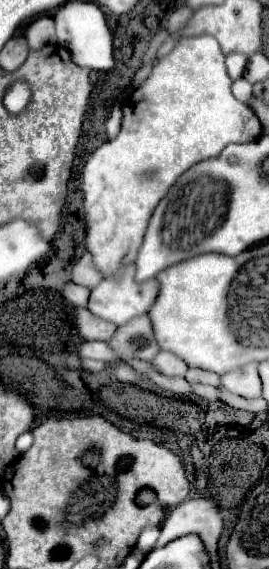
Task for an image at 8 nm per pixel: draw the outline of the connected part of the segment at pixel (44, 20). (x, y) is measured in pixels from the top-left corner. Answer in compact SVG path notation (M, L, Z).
M40 17L36 19L28 31L26 31L26 39L28 39L28 45L30 49L40 49L48 43L56 43L56 33L54 33L54 21L52 17Z

